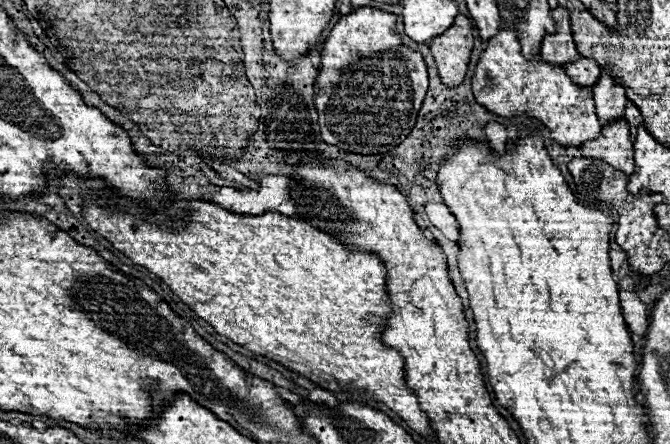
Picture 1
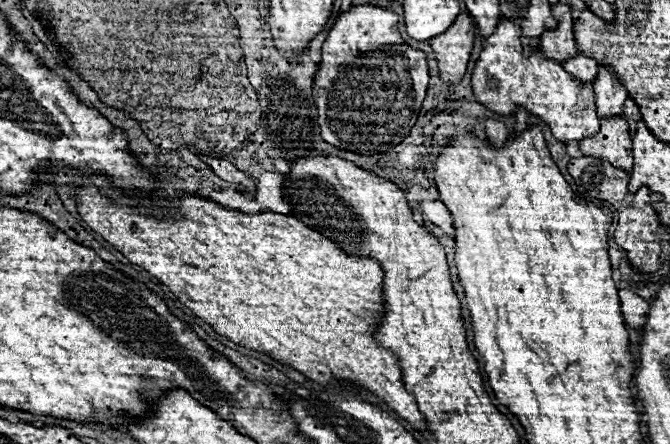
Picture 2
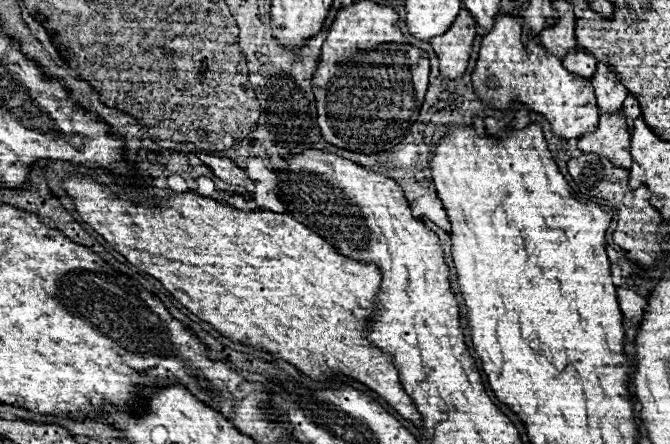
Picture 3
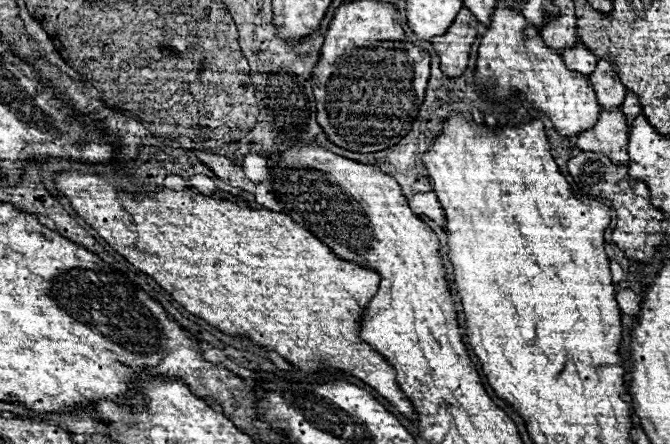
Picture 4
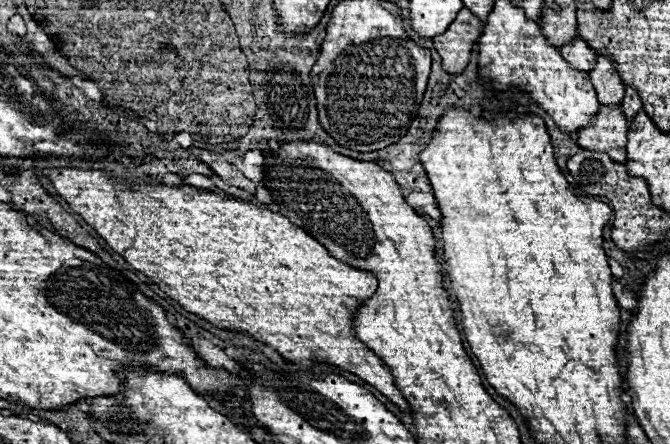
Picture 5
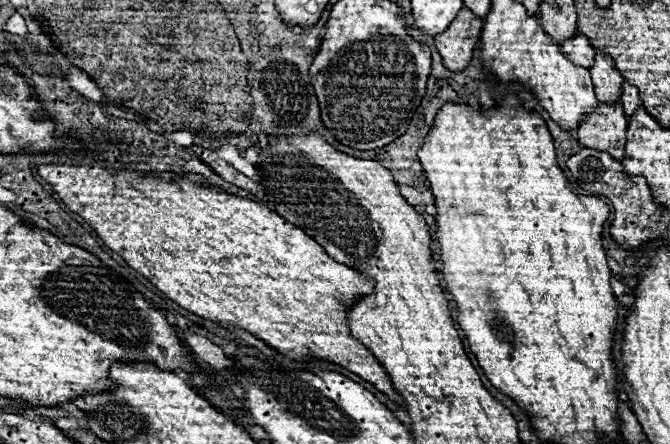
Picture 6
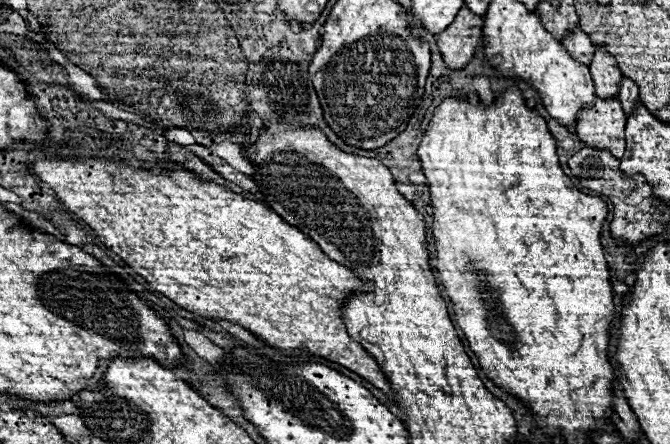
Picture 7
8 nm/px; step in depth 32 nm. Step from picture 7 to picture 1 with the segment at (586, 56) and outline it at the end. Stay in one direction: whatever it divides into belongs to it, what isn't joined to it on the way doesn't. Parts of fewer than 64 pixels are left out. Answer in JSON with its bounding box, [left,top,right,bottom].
[564,58,600,86]

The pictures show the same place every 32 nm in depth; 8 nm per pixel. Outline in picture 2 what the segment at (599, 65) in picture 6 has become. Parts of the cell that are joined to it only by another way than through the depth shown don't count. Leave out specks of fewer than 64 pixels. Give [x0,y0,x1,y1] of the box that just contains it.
[592,66,628,116]

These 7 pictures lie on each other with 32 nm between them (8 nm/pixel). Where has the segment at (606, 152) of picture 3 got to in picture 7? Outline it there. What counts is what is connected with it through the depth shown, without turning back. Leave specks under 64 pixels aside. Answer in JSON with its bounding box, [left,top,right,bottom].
[576,98,626,158]

